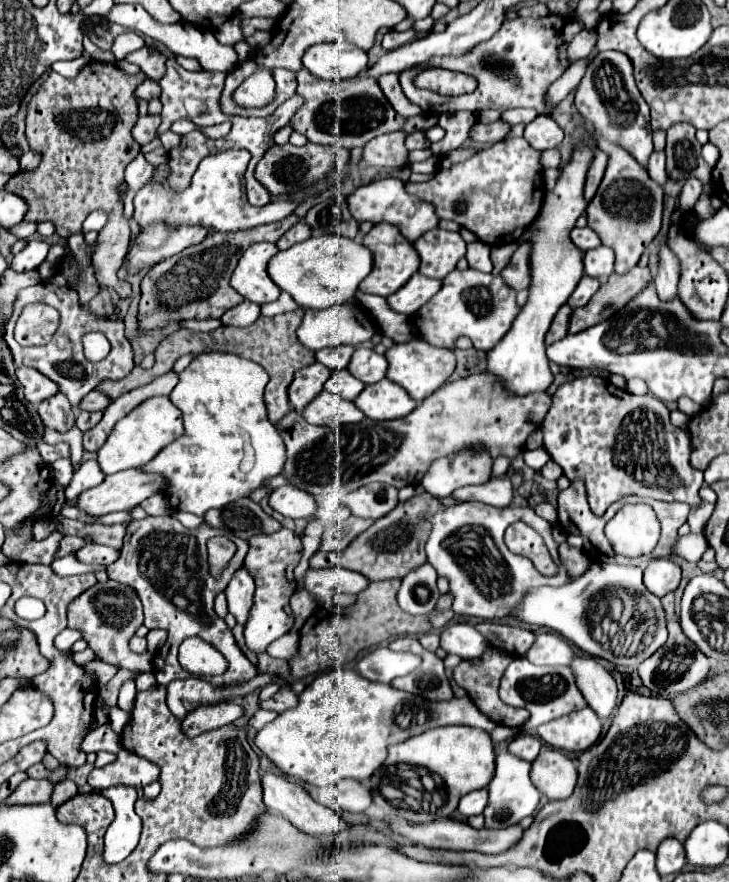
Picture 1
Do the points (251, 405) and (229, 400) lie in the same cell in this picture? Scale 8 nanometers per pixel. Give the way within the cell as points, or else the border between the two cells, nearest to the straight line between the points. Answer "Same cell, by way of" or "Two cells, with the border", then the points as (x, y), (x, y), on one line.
Same cell, by way of (241, 415)

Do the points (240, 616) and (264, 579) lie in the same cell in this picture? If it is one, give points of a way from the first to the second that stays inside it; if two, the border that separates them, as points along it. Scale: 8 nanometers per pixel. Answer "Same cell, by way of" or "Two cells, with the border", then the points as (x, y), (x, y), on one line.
Two cells, with the border (243, 566), (253, 577), (256, 586), (253, 598), (254, 604), (244, 626)

